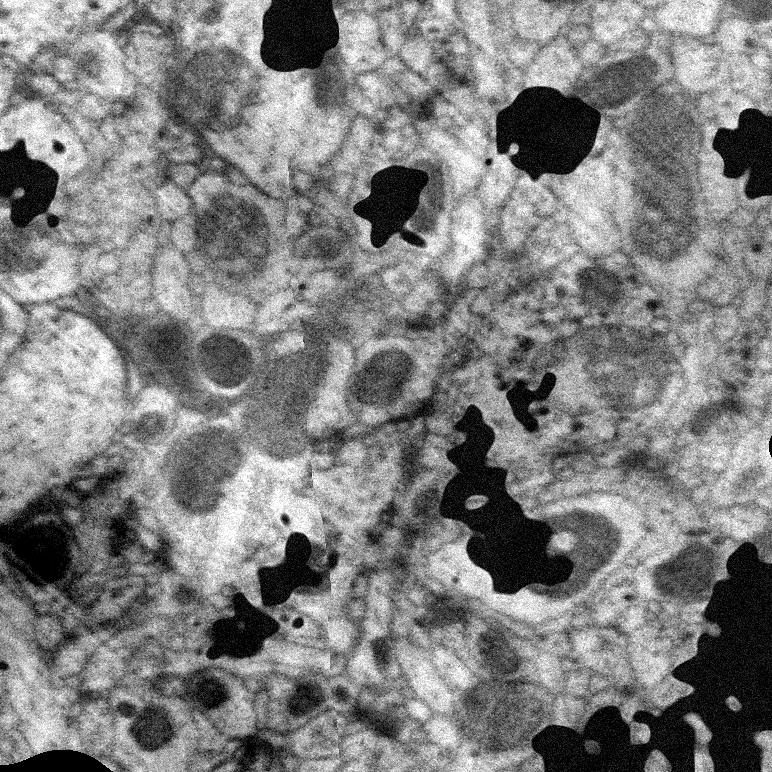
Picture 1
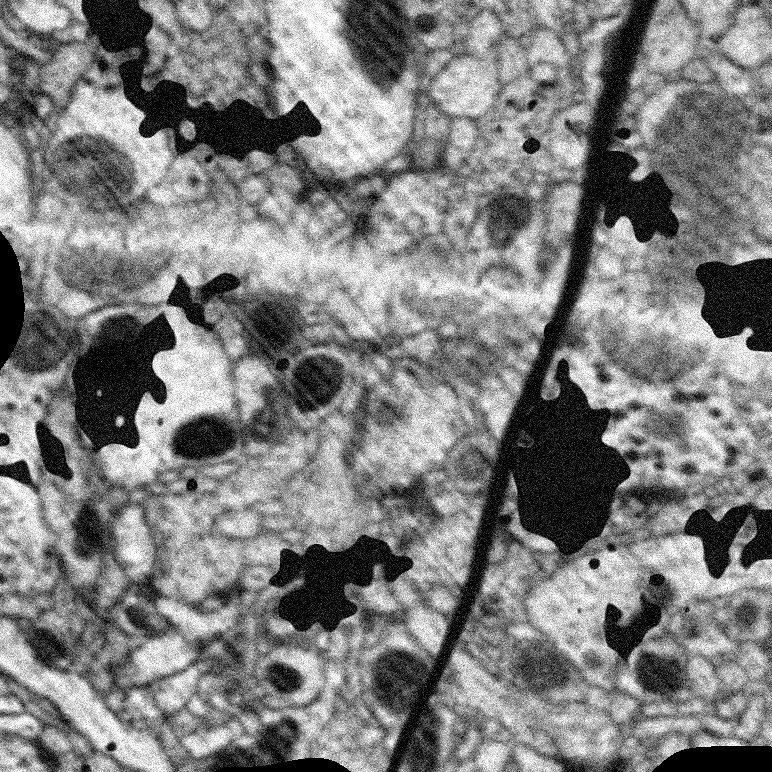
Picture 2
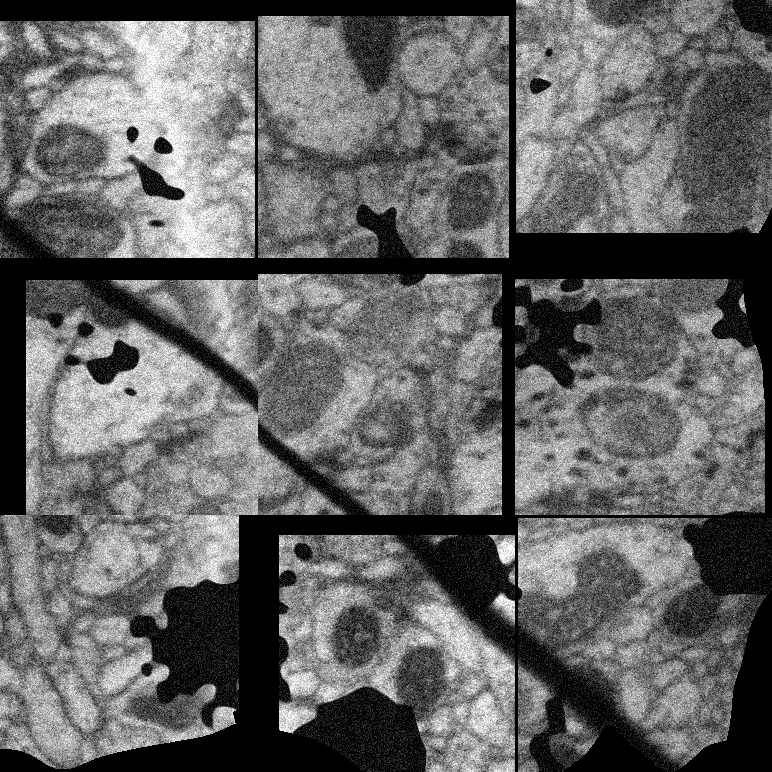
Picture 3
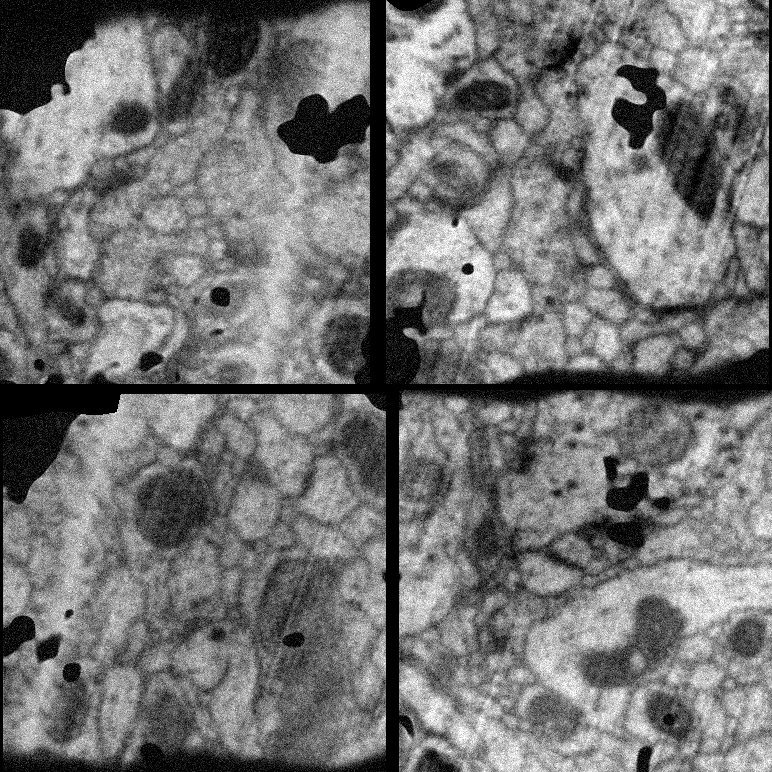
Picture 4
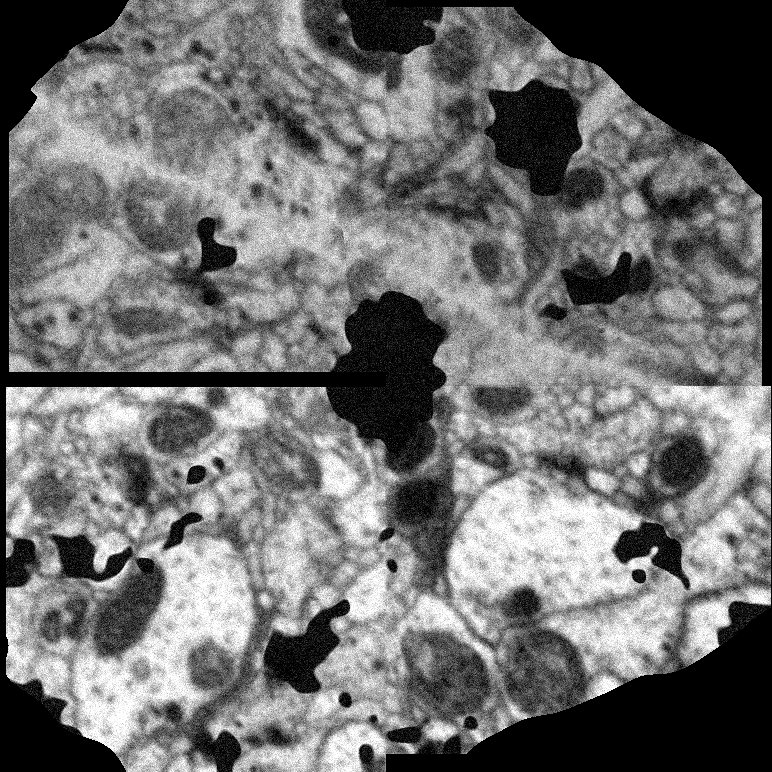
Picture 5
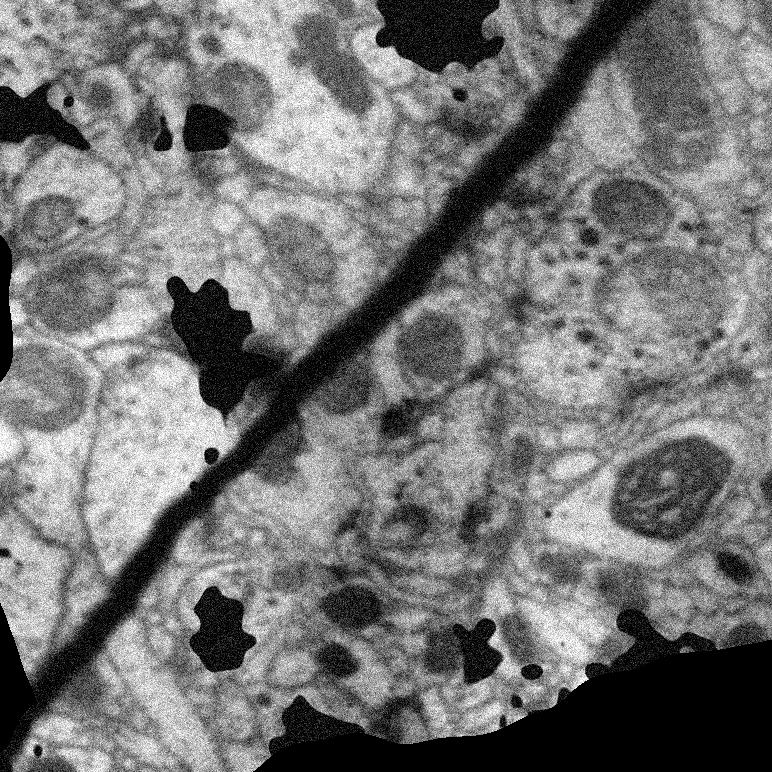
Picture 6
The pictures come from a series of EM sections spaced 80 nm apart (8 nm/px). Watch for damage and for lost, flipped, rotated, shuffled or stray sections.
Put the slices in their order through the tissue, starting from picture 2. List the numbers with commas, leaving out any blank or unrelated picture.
2, 4, 3, 5, 6, 1

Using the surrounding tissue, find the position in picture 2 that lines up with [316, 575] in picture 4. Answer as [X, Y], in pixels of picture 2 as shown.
[725, 116]

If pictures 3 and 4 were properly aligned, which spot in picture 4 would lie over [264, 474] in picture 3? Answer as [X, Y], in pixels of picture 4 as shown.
[264, 226]

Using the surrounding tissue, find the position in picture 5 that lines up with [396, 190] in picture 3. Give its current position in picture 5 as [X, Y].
[213, 492]

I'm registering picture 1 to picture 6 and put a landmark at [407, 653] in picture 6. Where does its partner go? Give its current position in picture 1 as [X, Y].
[275, 689]

